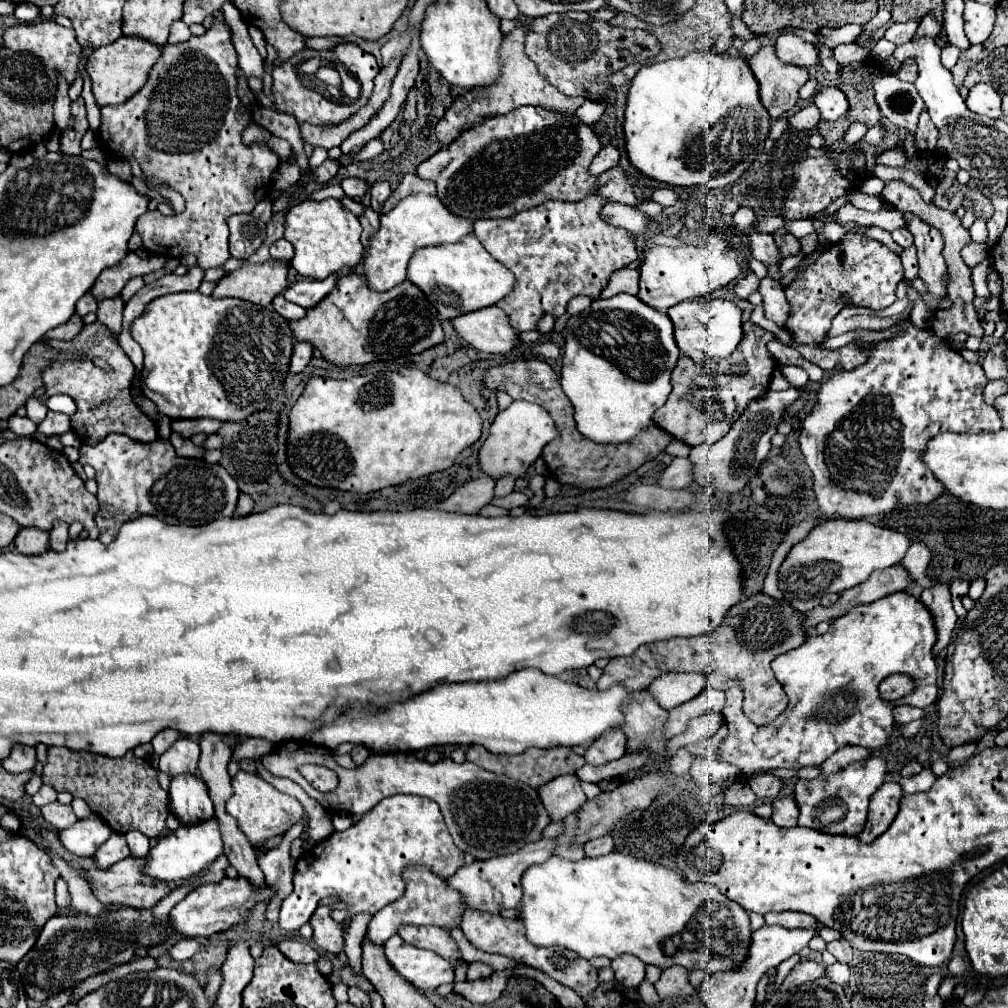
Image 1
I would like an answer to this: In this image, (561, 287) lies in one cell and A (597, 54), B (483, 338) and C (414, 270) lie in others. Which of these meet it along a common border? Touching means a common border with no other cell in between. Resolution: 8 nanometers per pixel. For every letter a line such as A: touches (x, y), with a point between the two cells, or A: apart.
A: apart
B: touches (507, 318)
C: touches (498, 262)

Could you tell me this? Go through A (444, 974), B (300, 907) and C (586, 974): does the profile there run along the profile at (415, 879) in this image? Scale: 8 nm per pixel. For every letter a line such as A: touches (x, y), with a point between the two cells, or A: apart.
A: touches (389, 938)
B: touches (405, 883)
C: touches (461, 916)

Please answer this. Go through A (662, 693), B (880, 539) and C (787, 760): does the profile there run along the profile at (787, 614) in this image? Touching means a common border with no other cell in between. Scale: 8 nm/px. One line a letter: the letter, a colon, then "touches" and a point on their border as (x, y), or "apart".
A: touches (681, 672)
B: touches (792, 607)
C: touches (776, 680)

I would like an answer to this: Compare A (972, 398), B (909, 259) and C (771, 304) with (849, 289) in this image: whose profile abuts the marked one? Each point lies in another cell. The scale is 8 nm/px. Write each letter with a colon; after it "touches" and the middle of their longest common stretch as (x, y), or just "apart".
A: touches (853, 368)
B: touches (901, 265)
C: touches (789, 306)

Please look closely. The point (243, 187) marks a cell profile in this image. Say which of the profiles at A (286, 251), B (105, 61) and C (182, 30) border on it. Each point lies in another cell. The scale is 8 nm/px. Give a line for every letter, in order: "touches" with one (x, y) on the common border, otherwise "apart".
A: apart
B: touches (140, 87)
C: touches (180, 42)

